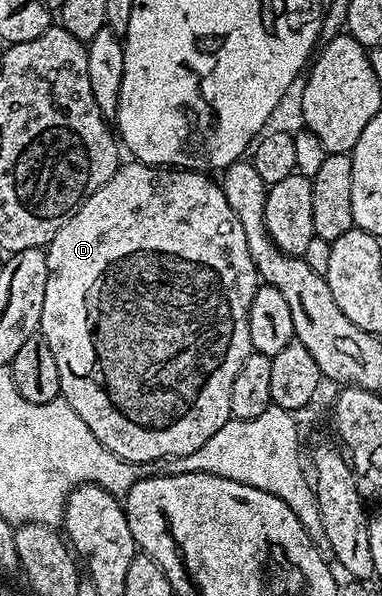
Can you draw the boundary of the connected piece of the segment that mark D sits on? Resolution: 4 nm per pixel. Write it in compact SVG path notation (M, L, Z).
M134 159L128 162L128 165L127 162L120 164L103 186L83 201L78 211L45 246L49 275L45 279L45 303L41 308L38 332L53 350L53 359L57 359L62 400L68 401L73 411L85 419L85 427L89 427L89 431L93 431L113 455L126 461L150 463L165 457L184 457L197 451L205 439L217 435L217 431L231 420L233 381L253 352L249 339L249 307L253 295L259 290L261 278L249 255L249 243L245 243L241 219L233 215L233 207L229 207L229 199L225 199L223 186L218 180L210 181L206 172L194 169L142 165Z

